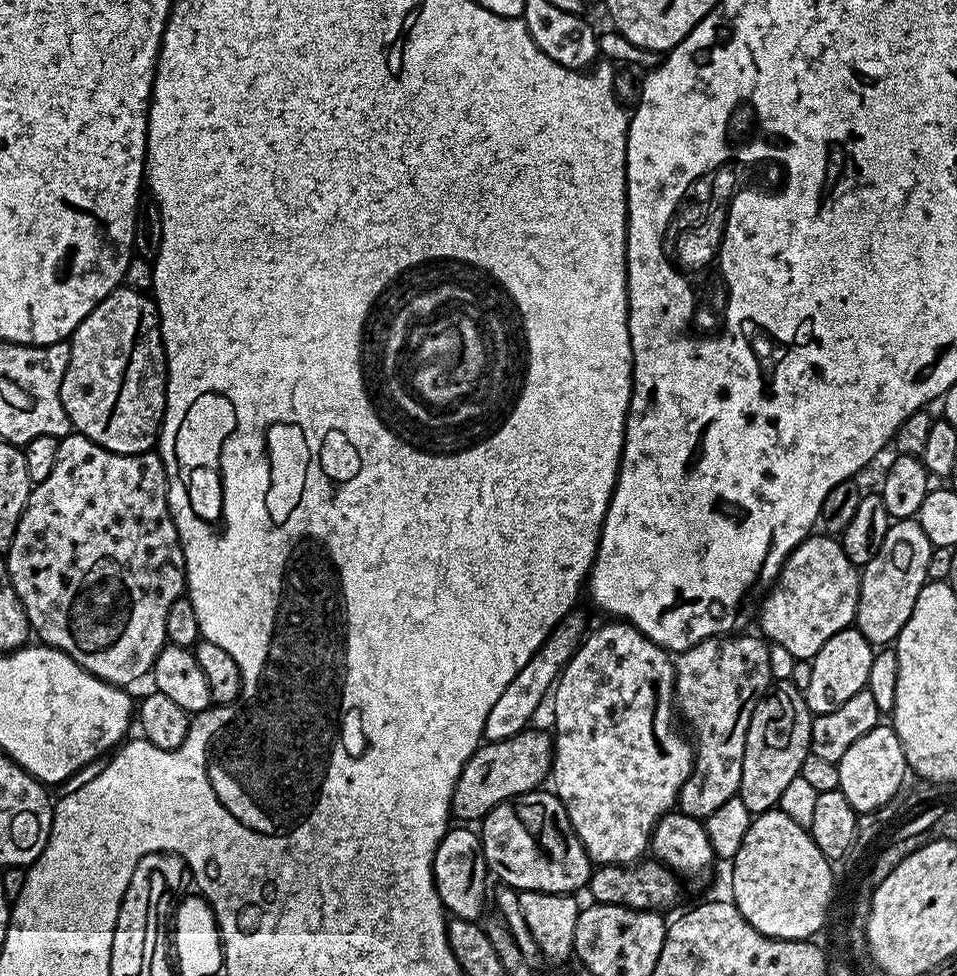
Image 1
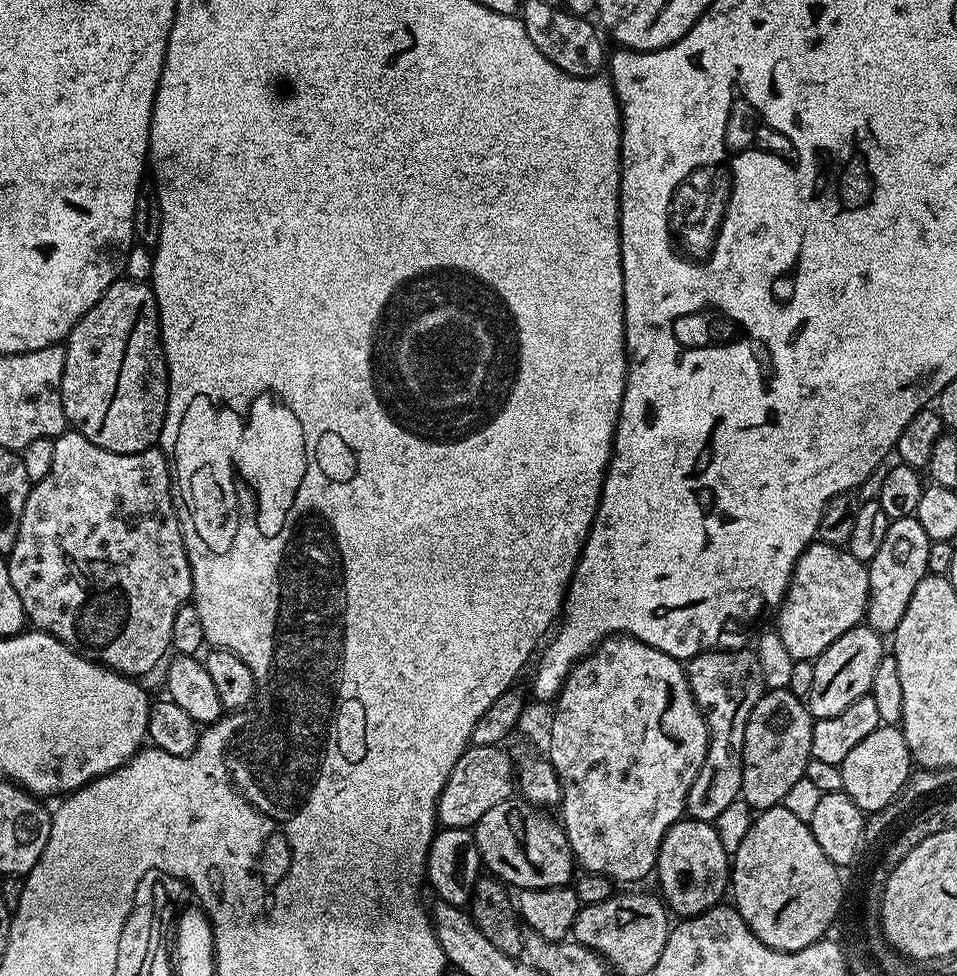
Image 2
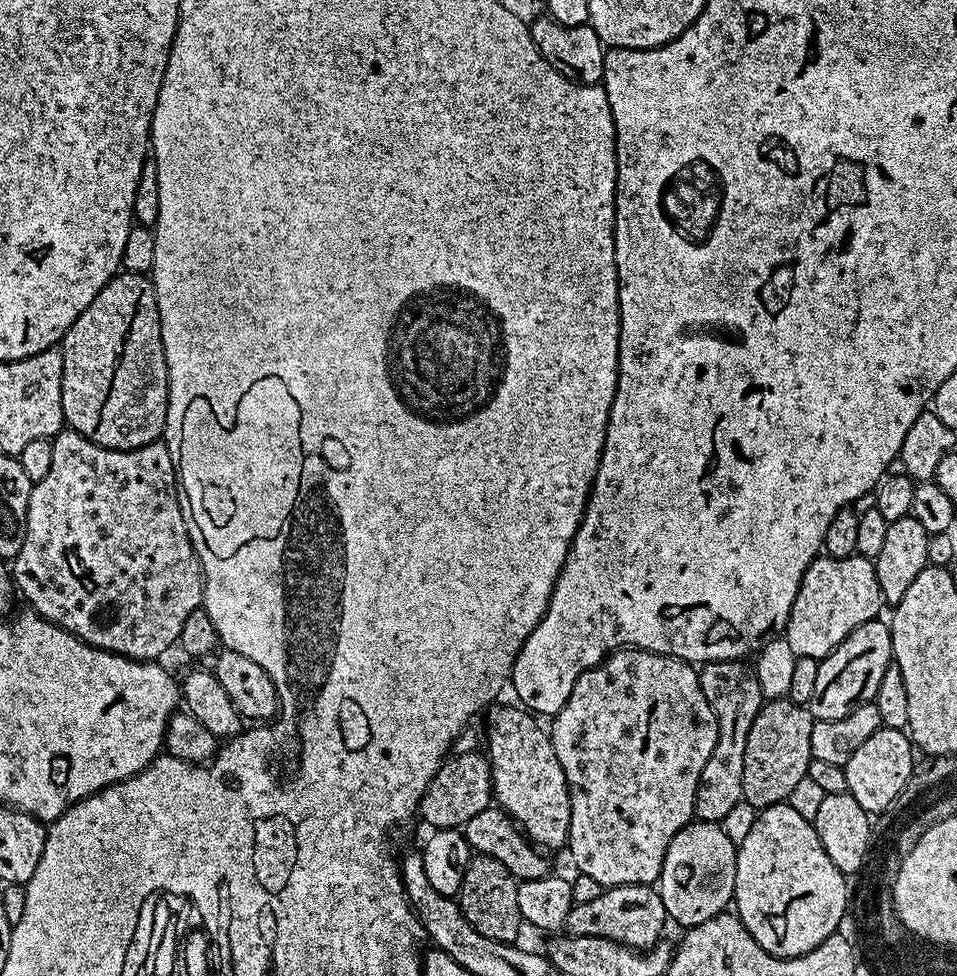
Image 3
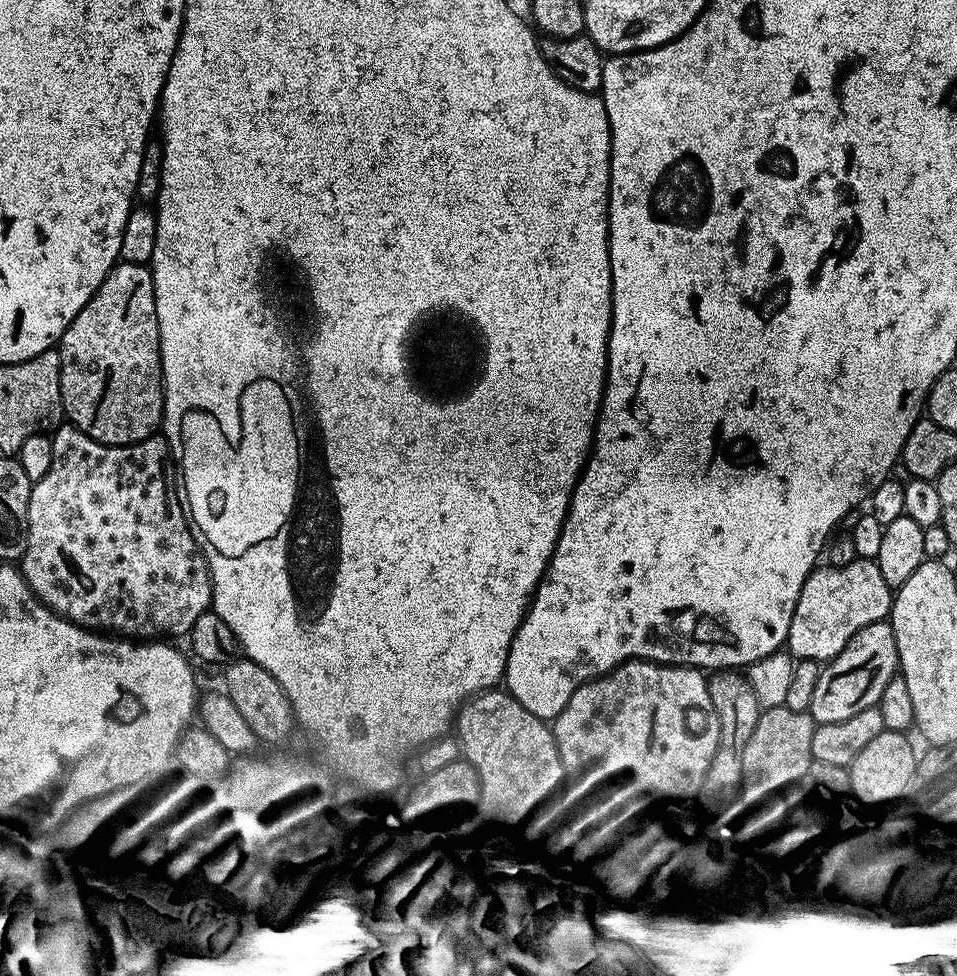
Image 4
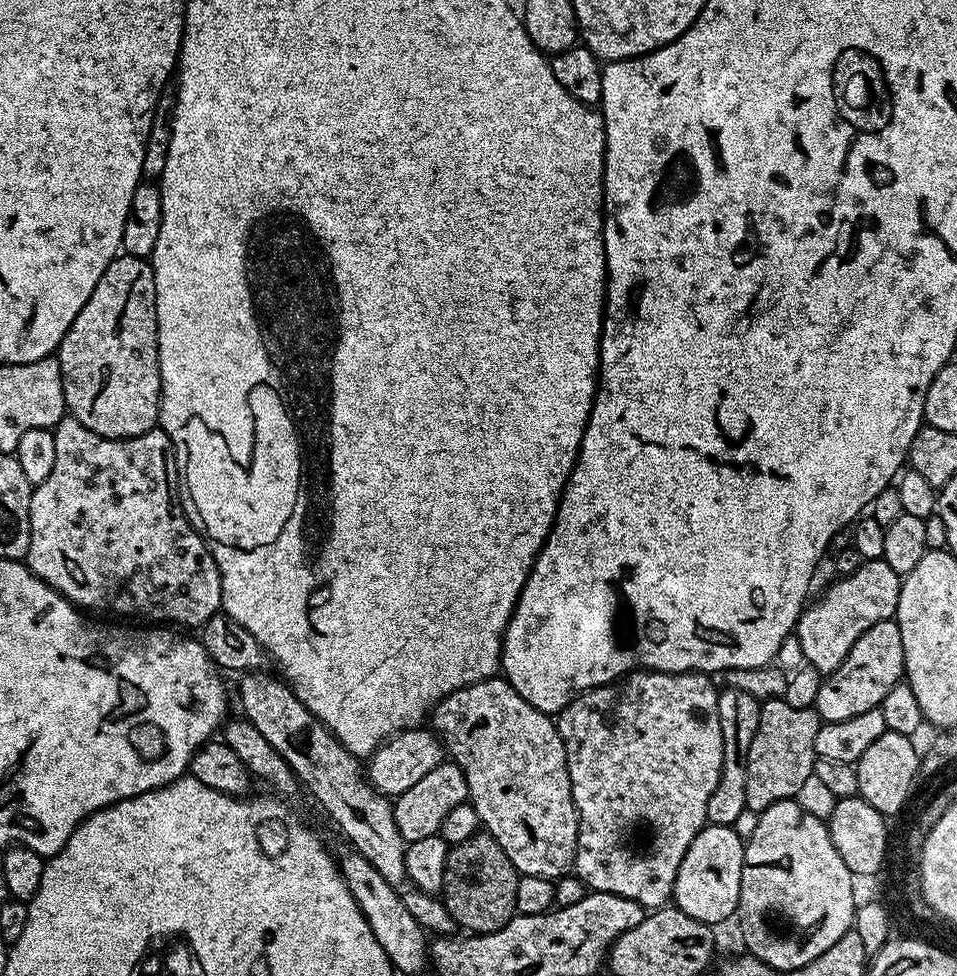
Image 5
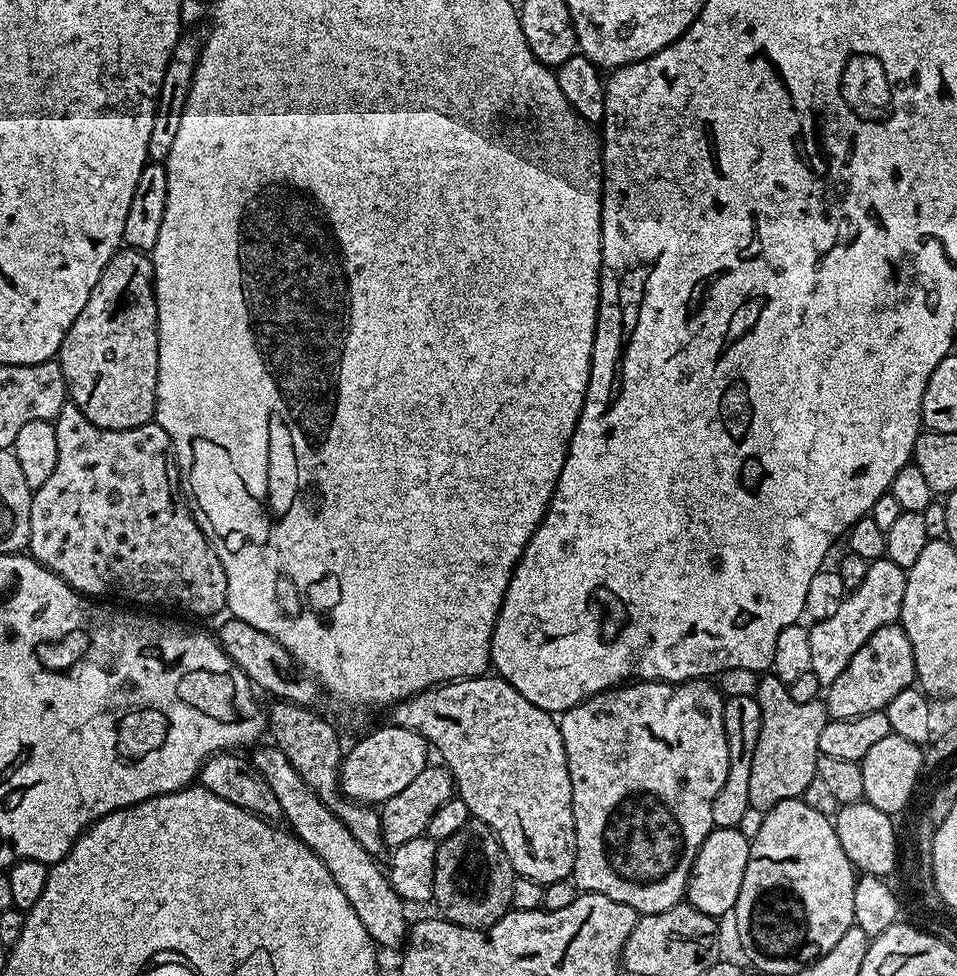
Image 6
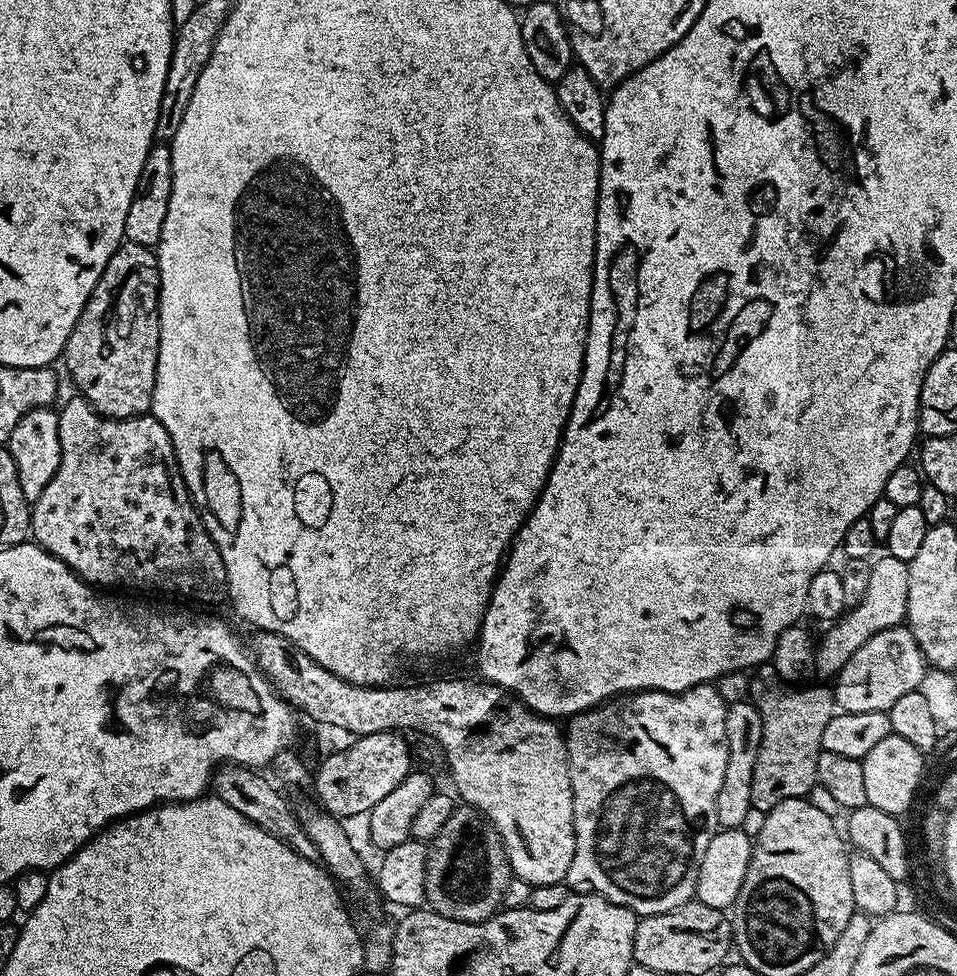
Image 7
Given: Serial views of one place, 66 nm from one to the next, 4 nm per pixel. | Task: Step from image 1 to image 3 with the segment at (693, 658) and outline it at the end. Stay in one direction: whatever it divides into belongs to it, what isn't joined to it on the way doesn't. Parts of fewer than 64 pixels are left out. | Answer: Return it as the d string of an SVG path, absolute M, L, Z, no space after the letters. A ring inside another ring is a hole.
M713 660L699 669L702 694L716 715L718 722L718 742L702 766L702 778L698 778L696 791L696 815L698 820L721 822L734 806L743 801L742 770L746 762L746 738L750 738L750 726L765 696L760 691L755 671L740 660Z

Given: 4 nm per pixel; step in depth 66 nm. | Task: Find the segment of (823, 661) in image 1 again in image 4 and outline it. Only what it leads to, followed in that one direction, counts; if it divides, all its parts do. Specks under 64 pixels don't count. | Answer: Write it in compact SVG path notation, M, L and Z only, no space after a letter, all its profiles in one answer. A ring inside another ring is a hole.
M879 620L870 626L862 626L854 638L834 659L827 661L812 688L812 705L806 711L817 724L842 722L867 708L875 708L886 690L886 682L898 674L900 659L894 630L888 620Z

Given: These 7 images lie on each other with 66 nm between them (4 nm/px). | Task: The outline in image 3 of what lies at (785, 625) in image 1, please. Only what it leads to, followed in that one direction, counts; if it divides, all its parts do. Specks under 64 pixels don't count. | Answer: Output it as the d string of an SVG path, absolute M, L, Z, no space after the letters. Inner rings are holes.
M821 554L804 572L802 582L798 586L798 594L794 598L794 606L790 610L786 629L790 648L797 658L804 659L805 656L806 659L812 660L811 662L819 662L826 654L830 654L830 650L834 650L834 646L838 646L838 642L842 642L842 638L846 638L846 634L850 634L850 630L862 626L862 622L877 619L881 615L880 608L882 609L882 597L878 586L878 574L875 563L869 557L857 554L839 560Z

